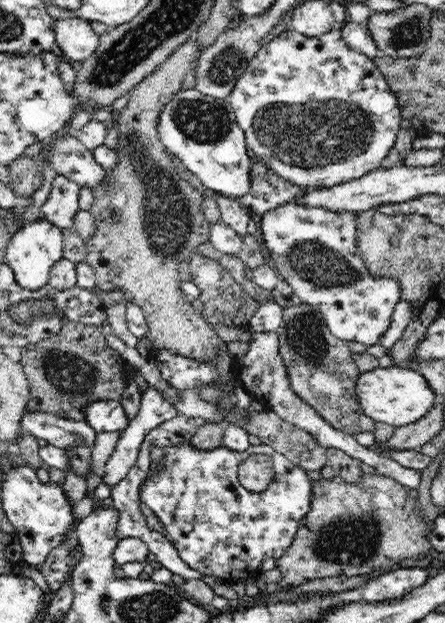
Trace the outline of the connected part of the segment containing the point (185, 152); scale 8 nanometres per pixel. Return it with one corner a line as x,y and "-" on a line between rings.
196,88
181,89
162,108
158,133
166,150
216,194
237,198
251,188
246,136
227,98
217,99

